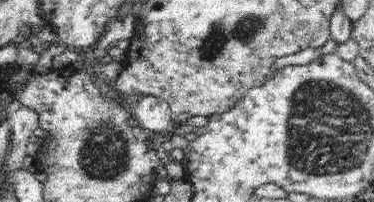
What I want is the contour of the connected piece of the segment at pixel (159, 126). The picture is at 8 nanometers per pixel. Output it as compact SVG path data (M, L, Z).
M155 96L141 97L130 107L130 114L134 123L152 132L165 133L173 123L169 103Z

